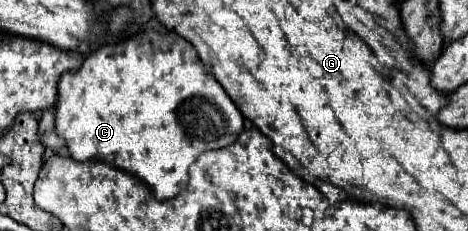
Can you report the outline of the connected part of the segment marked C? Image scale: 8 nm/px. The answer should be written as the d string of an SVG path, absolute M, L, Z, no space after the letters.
M142 31L122 43L112 43L112 45L102 45L100 49L96 49L96 53L88 55L82 63L82 67L76 71L76 73L64 73L64 77L60 79L58 83L58 103L56 103L56 133L58 137L62 137L66 141L66 147L70 151L70 157L74 161L90 161L90 159L96 159L96 161L104 161L104 163L110 163L114 165L116 169L122 169L134 177L138 177L144 185L150 187L154 199L158 201L164 201L164 199L172 199L176 197L186 185L188 185L188 169L190 165L198 159L200 153L204 151L212 151L212 149L224 149L228 145L232 145L238 137L238 133L242 131L242 123L244 123L244 117L242 113L236 109L236 105L232 103L232 99L224 93L222 85L210 77L196 53L196 49L180 39L176 33L168 33L168 35L160 35L156 31Z

